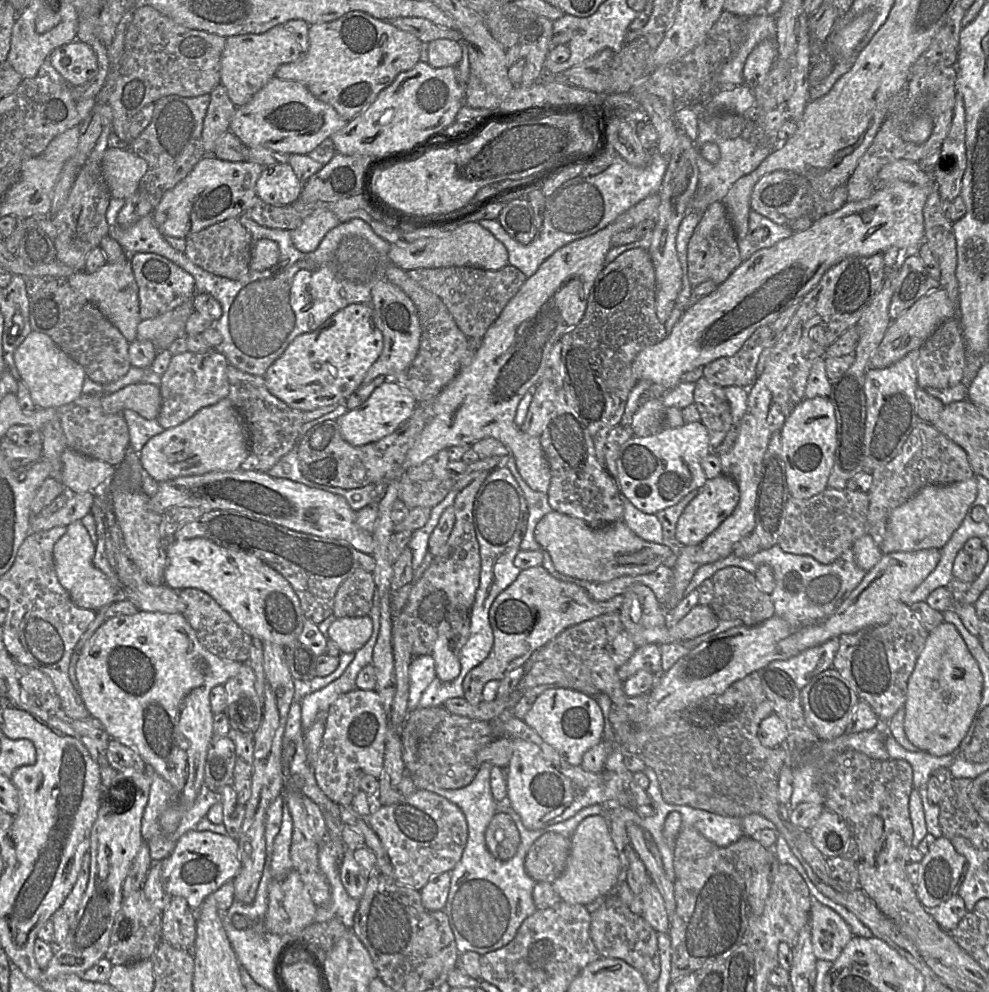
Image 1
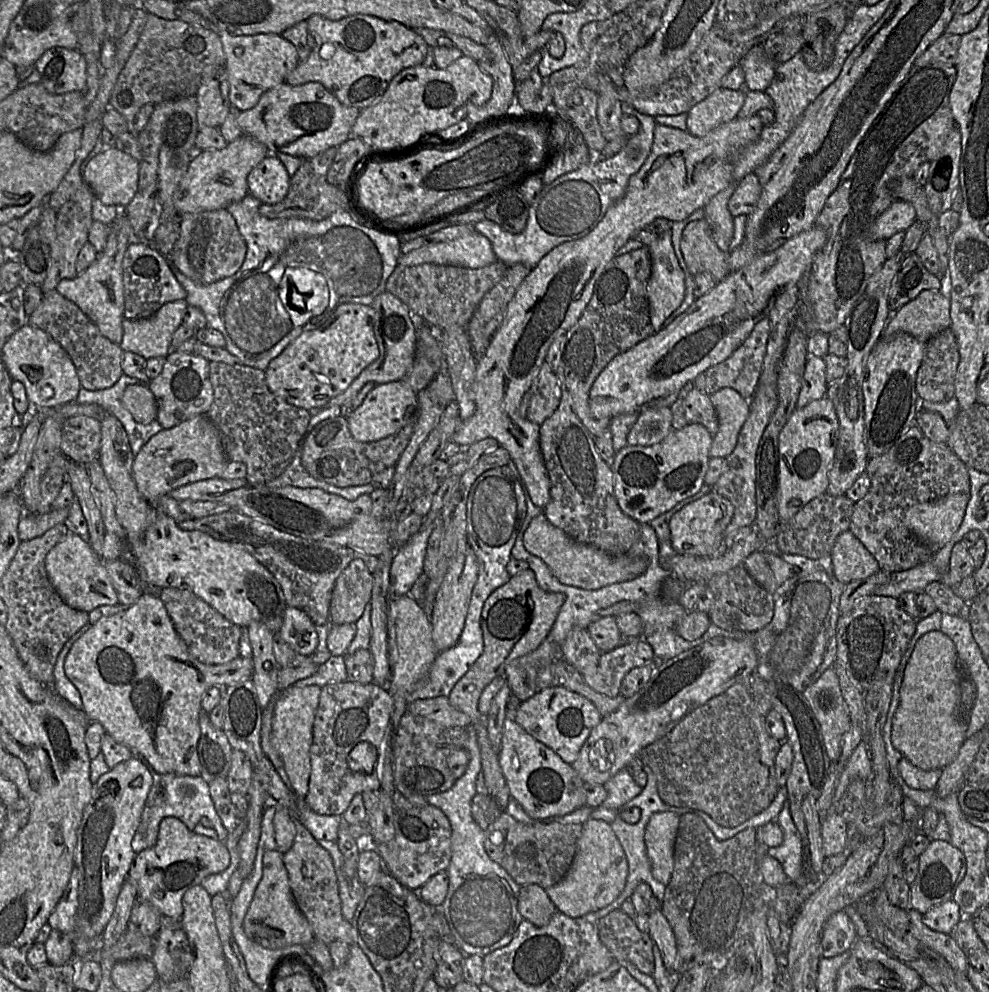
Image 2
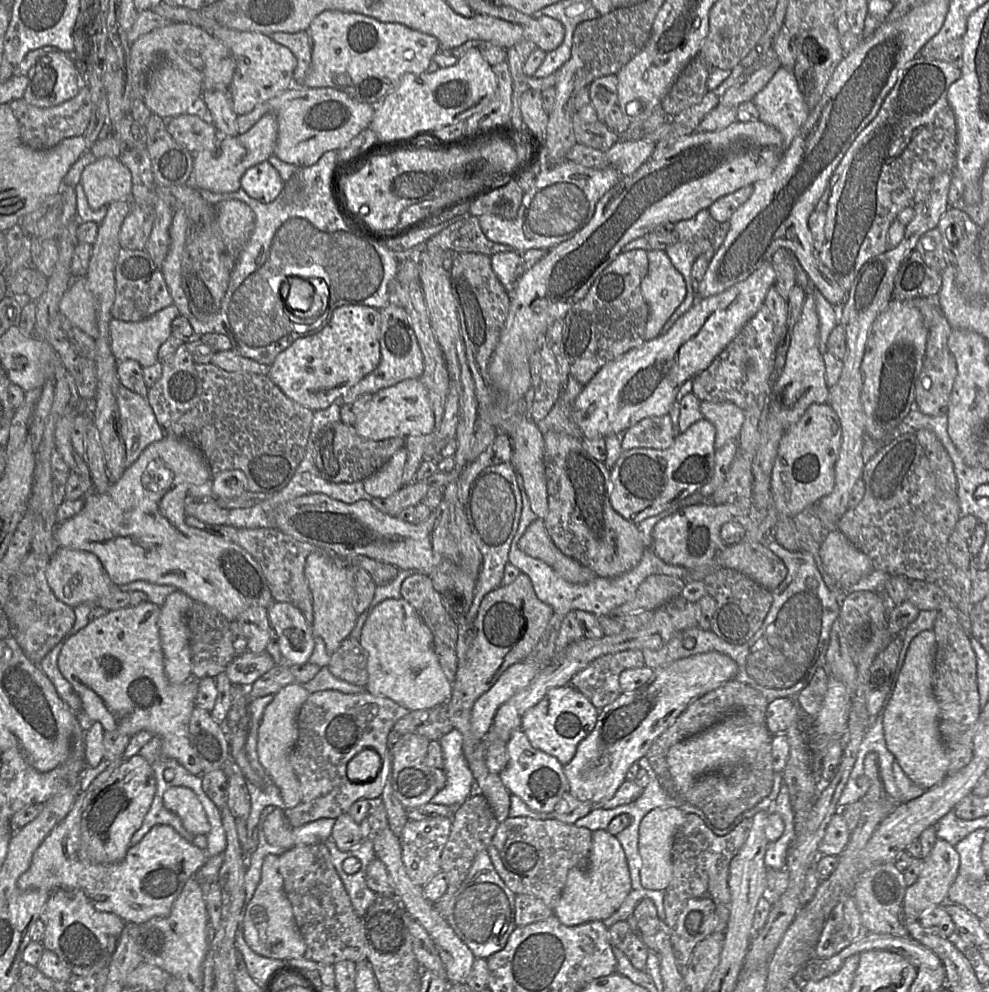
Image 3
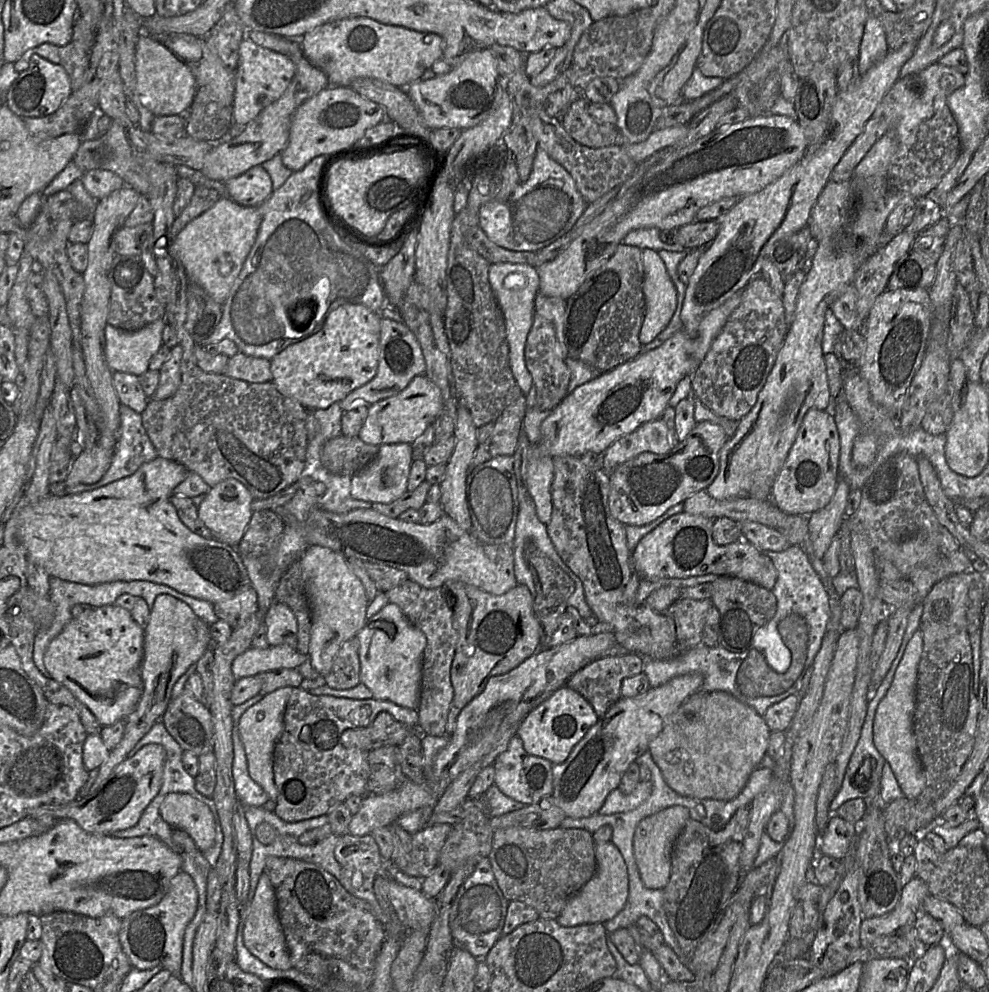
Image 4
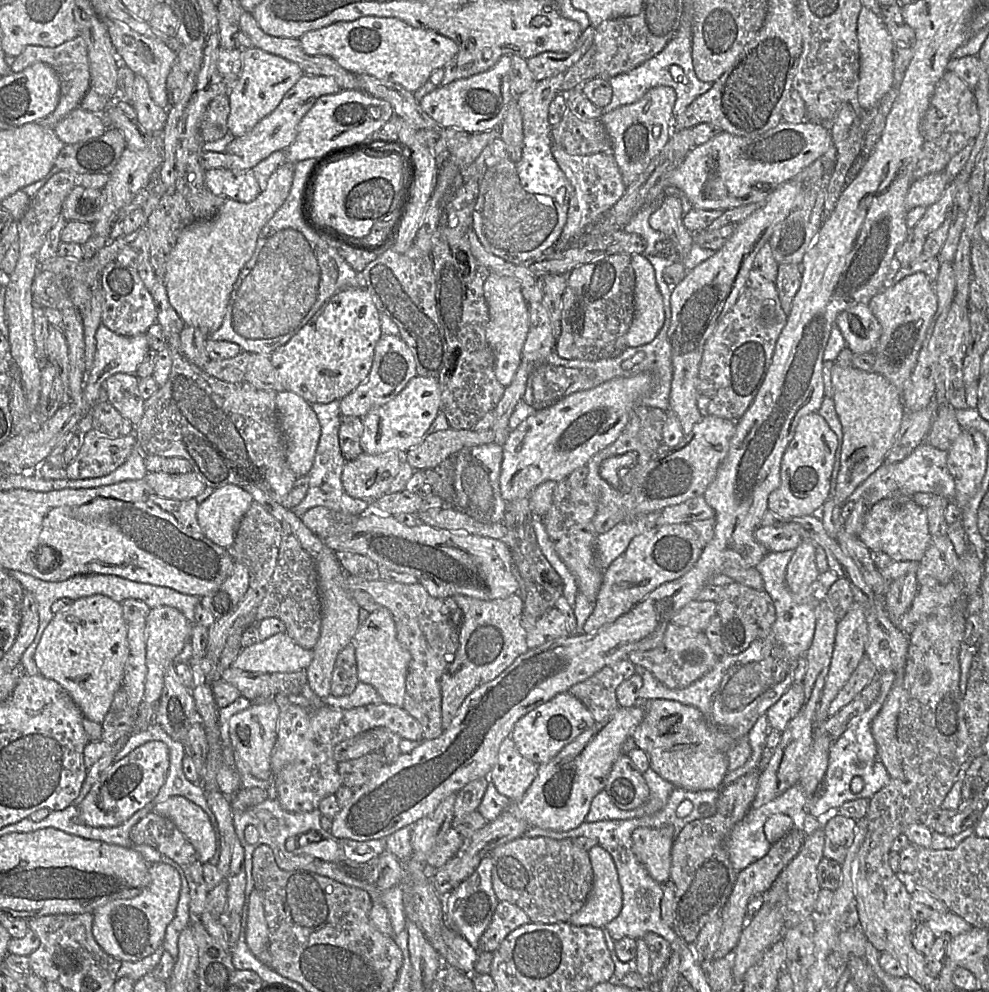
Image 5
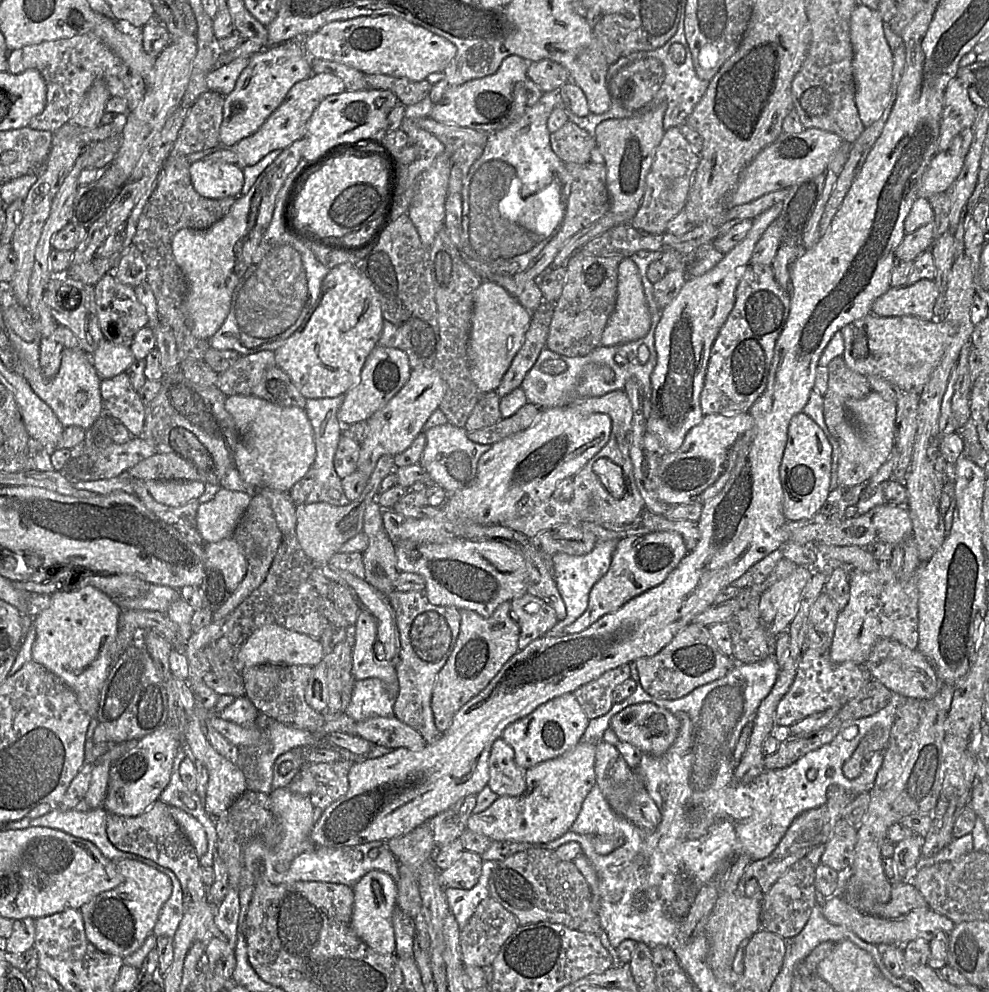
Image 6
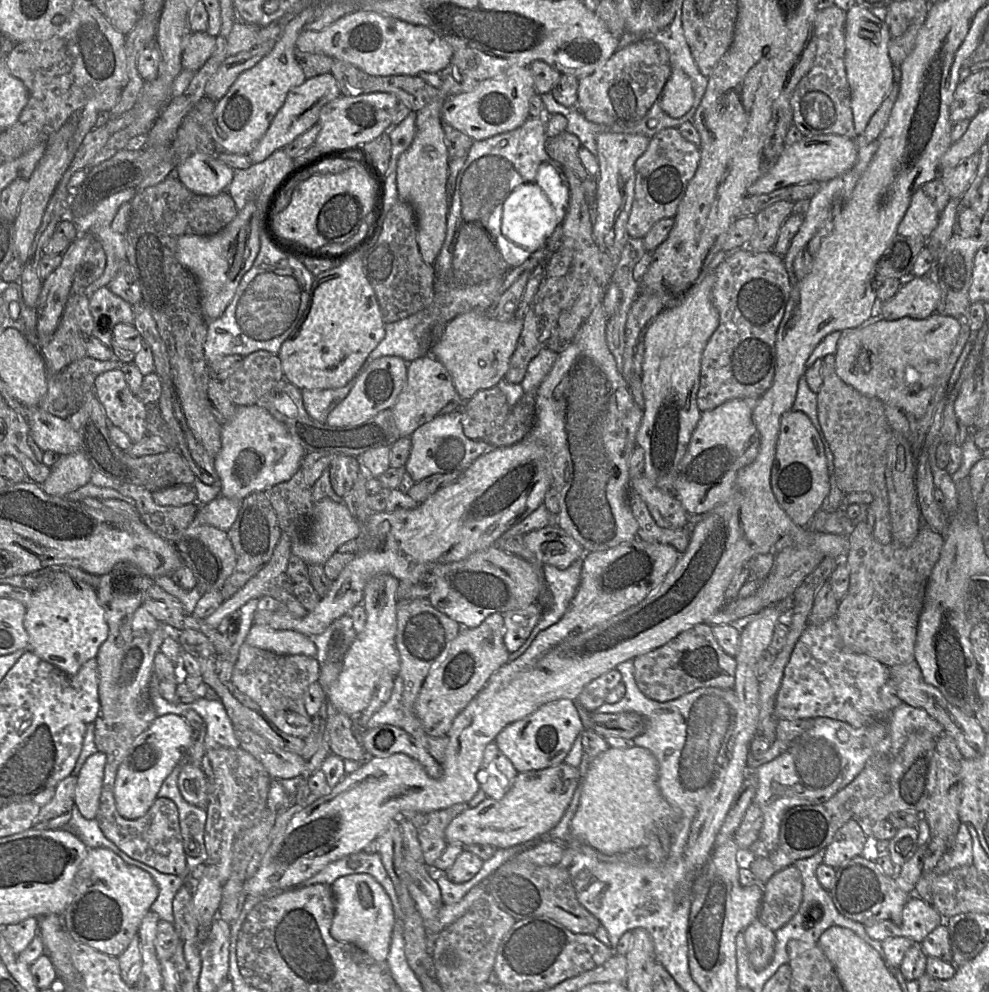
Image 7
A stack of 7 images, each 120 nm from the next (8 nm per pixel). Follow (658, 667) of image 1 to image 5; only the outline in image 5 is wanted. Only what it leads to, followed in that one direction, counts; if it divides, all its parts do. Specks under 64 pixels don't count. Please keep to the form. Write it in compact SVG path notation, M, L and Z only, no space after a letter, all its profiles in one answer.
M624 658L573 685L568 692L578 698L592 714L595 722L599 723L618 708L616 690L634 674L635 665Z

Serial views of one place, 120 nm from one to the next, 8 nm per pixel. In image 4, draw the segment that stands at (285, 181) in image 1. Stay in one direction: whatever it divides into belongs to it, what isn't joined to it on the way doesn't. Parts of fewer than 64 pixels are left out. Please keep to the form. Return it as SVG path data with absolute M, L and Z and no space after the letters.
M257 165L225 182L227 197L244 207L258 207L274 192L268 172Z

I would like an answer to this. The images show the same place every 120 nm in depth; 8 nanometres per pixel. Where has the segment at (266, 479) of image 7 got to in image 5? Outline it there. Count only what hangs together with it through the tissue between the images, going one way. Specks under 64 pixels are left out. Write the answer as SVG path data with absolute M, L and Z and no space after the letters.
M291 391L278 392L276 406L286 441L286 460L300 478L306 476L314 462L321 426L311 404Z

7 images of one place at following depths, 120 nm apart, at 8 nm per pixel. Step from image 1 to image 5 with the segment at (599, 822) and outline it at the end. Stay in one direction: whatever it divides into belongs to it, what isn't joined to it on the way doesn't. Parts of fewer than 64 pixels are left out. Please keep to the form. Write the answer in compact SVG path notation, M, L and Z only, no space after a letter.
M597 845L588 853L594 875L593 886L584 906L568 922L575 926L603 928L620 914L623 893L616 865L609 852Z

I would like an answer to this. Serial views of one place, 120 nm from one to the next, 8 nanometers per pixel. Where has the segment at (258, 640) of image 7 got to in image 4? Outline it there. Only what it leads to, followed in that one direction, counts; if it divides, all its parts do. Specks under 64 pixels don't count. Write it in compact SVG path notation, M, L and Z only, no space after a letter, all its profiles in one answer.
M285 644L265 649L251 647L234 659L232 673L235 680L239 680L282 668L297 669L307 659L308 655Z

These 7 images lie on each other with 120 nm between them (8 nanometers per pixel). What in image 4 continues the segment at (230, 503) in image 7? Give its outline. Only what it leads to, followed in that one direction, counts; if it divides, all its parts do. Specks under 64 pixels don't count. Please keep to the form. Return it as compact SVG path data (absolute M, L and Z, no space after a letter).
M228 478L208 491L204 500L197 507L198 516L210 529L214 539L237 547L251 520L251 504L254 500L250 491L240 481Z

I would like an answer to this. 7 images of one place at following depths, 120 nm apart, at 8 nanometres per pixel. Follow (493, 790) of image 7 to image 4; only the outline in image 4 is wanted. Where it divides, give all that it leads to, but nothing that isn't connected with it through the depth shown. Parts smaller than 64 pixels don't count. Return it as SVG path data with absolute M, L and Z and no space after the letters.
M515 735L507 749L493 763L495 767L495 784L500 791L525 806L537 804L551 796L553 791L553 764L548 760L528 754L520 737Z

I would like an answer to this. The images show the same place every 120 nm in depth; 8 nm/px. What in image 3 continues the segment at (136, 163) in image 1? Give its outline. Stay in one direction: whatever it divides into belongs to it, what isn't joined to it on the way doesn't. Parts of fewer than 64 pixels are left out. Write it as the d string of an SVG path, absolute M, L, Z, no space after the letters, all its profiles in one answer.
M119 158L96 159L85 167L80 183L92 209L131 199L132 175Z

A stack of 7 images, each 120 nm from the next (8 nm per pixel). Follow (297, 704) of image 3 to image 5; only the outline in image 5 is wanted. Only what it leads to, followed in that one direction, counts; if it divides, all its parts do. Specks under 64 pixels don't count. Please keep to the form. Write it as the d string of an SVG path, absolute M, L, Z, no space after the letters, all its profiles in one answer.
M272 699L259 705L251 705L229 720L229 736L235 754L245 763L249 772L260 780L272 780L271 756L277 740L279 715L280 707Z

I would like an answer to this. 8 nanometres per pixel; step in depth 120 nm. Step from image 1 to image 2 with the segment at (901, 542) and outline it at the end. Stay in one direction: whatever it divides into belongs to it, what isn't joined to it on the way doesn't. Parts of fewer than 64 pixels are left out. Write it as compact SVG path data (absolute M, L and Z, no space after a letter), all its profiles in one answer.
M958 493L916 504L906 510L904 523L918 539L938 551L960 527L969 499L969 493Z

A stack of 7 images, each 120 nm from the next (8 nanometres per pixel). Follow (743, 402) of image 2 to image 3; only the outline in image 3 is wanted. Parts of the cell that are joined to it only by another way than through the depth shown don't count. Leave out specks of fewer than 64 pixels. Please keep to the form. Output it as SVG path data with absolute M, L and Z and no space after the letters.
M701 401L700 411L716 429L715 448L719 449L731 440L737 440L745 421L745 411L732 402Z

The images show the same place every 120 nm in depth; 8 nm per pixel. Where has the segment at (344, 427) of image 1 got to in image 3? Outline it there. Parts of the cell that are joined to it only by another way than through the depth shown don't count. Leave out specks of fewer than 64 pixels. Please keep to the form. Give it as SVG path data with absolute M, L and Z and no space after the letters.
M406 379L393 386L372 394L359 420L354 425L359 436L373 441L382 441L394 437L406 438L411 435L425 435L432 431L434 415L428 393L419 379Z

